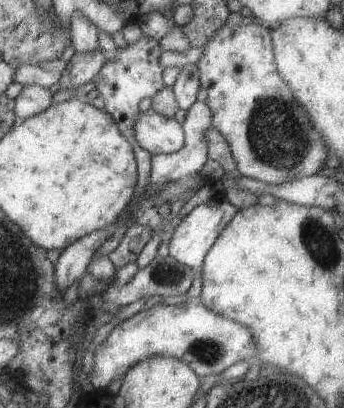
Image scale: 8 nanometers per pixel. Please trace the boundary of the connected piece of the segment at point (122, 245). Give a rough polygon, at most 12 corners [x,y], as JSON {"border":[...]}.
{"border":[[129,226],[117,247],[108,253],[118,269],[133,263],[153,230]]}

